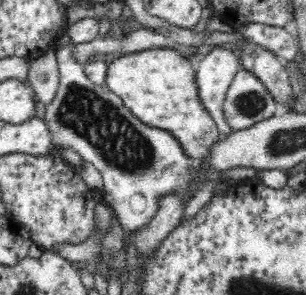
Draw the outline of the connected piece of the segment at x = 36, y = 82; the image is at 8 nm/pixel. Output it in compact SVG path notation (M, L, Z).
M48 49L40 58L30 59L30 73L26 83L32 86L44 106L48 107L59 88L59 66L56 50Z

